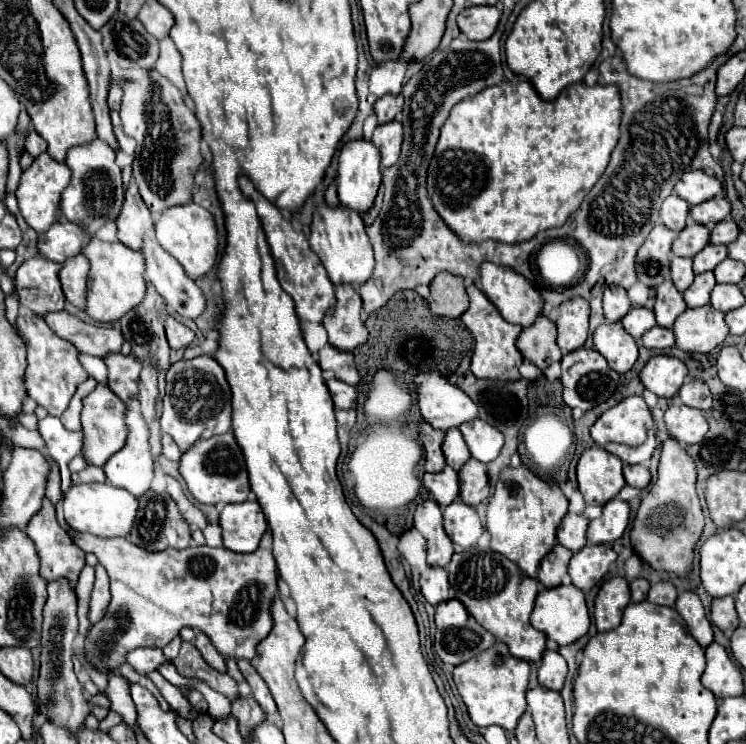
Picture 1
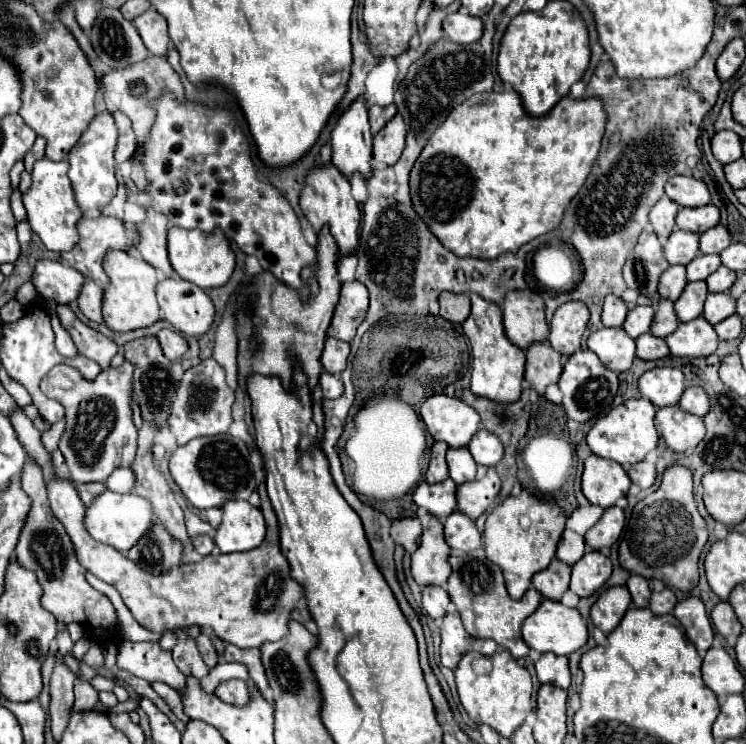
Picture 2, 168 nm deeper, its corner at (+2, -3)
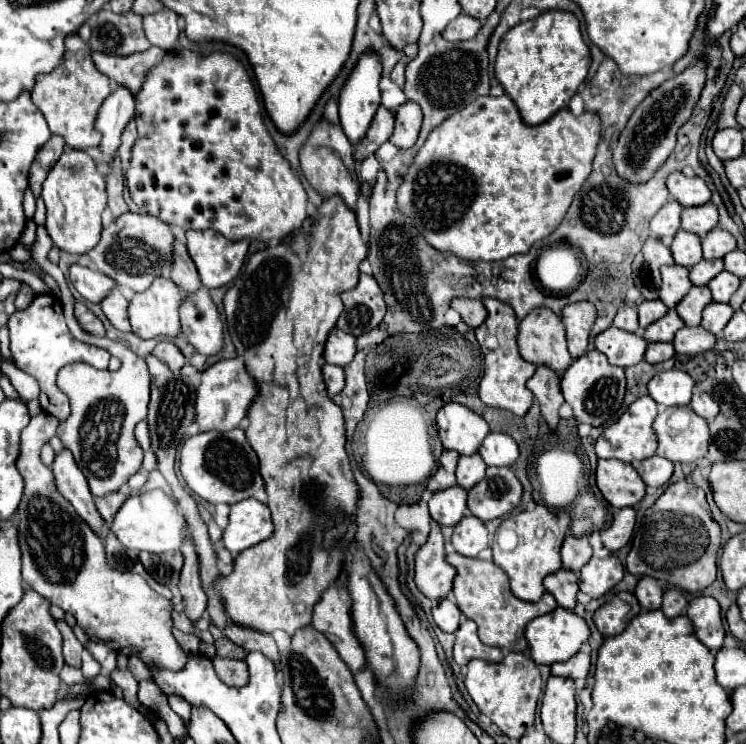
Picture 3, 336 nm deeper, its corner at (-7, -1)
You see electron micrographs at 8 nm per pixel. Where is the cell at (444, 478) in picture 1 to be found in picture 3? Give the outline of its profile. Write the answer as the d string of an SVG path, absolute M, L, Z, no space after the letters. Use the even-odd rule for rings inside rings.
M459 485L431 493L429 513L439 525L457 525L467 509L467 491Z

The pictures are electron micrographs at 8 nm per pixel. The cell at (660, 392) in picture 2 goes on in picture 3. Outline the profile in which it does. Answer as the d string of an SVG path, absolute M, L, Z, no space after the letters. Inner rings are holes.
M681 369L661 371L657 373L649 385L649 395L655 399L655 403L673 407L673 405L687 405L691 401L693 391L693 379L689 373Z

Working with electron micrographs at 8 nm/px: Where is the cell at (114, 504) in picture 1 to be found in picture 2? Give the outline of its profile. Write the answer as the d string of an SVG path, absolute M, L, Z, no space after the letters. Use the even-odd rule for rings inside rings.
M104 491L102 495L96 497L96 501L86 509L86 529L88 533L110 547L116 547L118 551L128 551L132 549L140 535L144 535L144 531L148 531L148 527L152 527L154 523L154 515L152 515L152 505L148 503L148 499L138 497L134 493L112 493L112 491Z

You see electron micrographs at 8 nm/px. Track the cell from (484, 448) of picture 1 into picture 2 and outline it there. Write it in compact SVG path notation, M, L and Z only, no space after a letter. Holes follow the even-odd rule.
M486 429L476 431L476 435L472 437L472 441L468 445L468 451L472 453L472 457L478 465L486 465L486 467L494 467L504 457L504 445L500 443L500 439L496 435L492 435Z

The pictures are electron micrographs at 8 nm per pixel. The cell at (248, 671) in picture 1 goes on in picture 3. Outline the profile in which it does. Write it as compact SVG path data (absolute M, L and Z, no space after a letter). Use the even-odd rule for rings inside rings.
M231 625L225 629L225 635L235 643L239 645L241 649L245 651L261 651L263 655L267 655L273 663L277 663L279 659L279 649L277 649L277 643L273 641L271 635L265 635L265 633L253 633L251 629L241 629L237 625Z

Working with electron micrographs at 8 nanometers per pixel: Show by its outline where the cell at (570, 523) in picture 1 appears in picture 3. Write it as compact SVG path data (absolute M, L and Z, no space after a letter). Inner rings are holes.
M567 535L561 547L561 559L563 559L563 567L579 573L581 567L591 559L591 545L589 545L589 537L573 537Z

